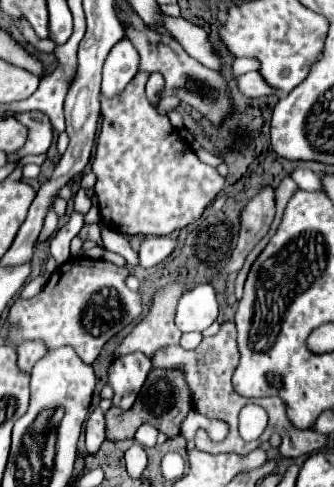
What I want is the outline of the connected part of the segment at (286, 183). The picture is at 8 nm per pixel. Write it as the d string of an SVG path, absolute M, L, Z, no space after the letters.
M285 177L285 179L275 187L275 205L277 205L277 215L275 215L275 221L273 221L273 225L271 225L269 235L265 237L265 241L269 241L271 235L275 233L277 225L279 225L279 219L281 219L281 215L283 215L283 209L285 209L287 201L291 199L291 195L293 195L295 189L297 189L297 185L295 185L295 181L293 181L291 177Z

